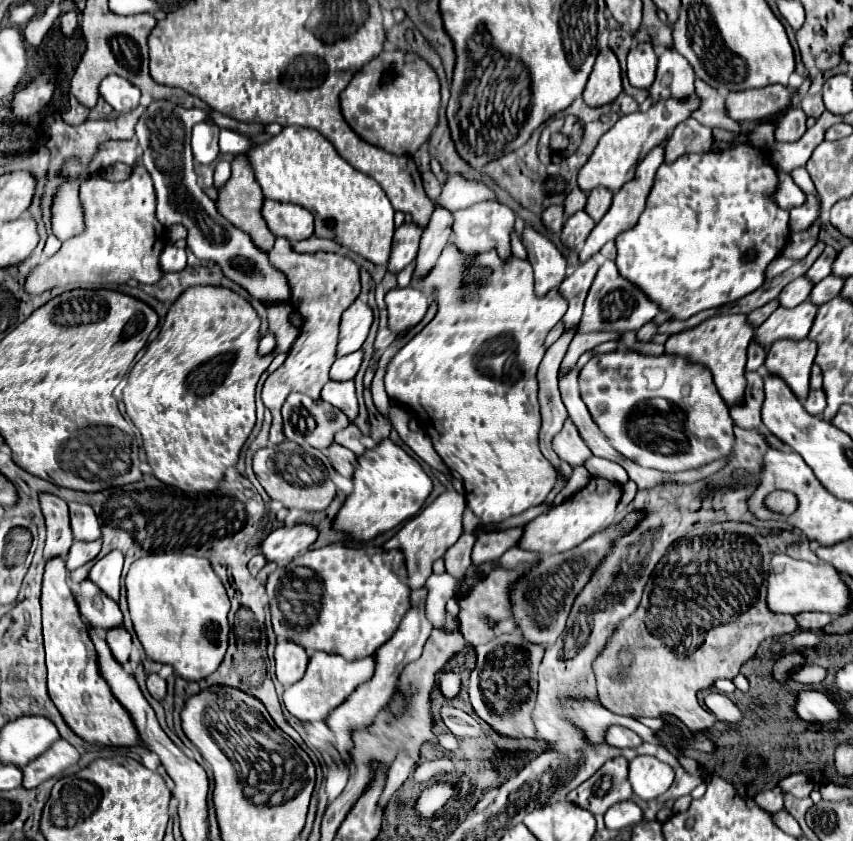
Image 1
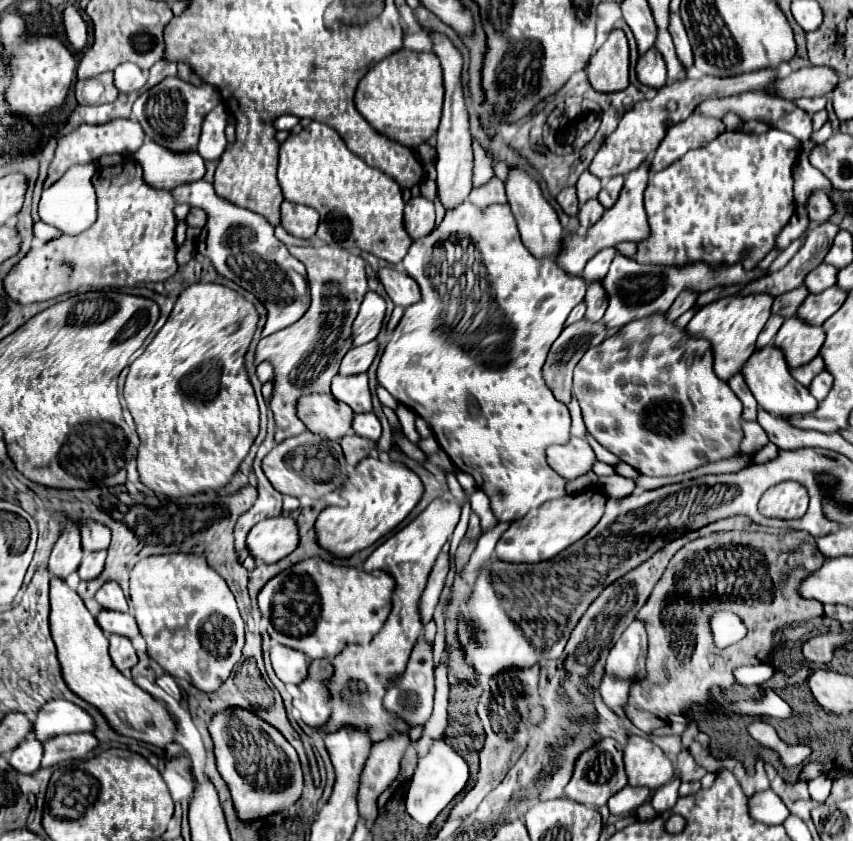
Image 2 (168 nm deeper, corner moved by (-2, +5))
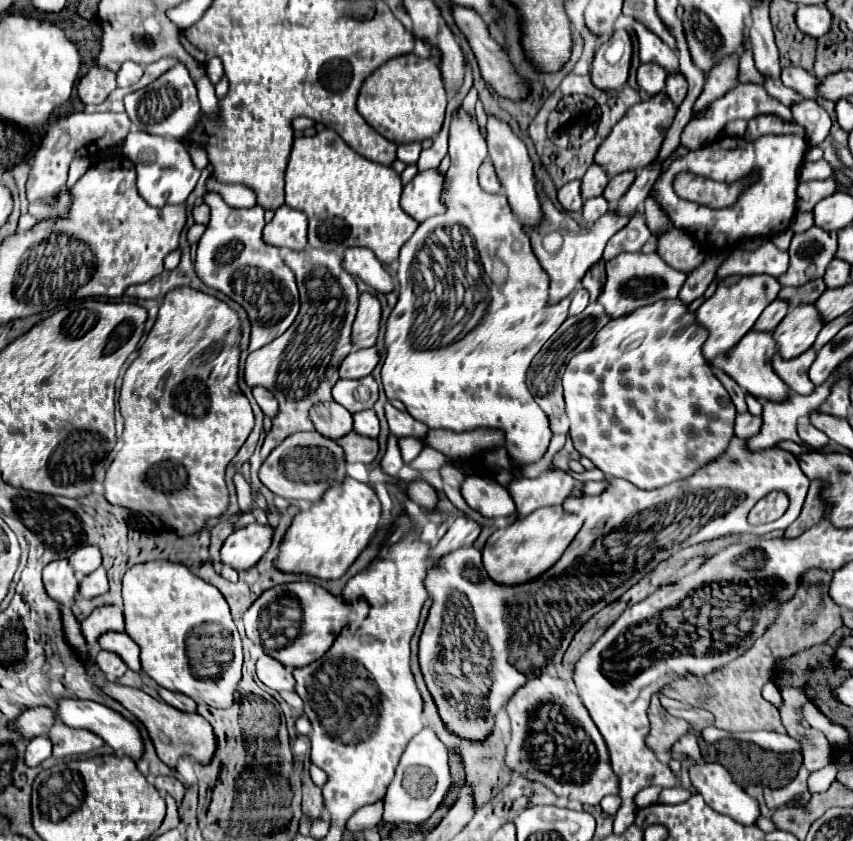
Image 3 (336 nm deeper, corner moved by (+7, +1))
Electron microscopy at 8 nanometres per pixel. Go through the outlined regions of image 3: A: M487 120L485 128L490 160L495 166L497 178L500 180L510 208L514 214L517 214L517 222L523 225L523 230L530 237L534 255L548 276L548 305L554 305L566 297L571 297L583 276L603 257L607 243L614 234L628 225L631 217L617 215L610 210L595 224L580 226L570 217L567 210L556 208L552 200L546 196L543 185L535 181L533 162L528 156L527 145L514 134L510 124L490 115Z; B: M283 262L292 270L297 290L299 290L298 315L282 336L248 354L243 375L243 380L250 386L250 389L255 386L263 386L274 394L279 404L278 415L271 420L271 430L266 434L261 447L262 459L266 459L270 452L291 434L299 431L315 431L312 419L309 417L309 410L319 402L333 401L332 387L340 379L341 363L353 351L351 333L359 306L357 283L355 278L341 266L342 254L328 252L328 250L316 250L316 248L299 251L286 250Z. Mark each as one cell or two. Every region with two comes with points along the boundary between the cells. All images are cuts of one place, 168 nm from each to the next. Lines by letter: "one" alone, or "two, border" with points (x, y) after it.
A: two, border (535, 181), (534, 186), (540, 204), (541, 220), (535, 225), (523, 227)
B: one

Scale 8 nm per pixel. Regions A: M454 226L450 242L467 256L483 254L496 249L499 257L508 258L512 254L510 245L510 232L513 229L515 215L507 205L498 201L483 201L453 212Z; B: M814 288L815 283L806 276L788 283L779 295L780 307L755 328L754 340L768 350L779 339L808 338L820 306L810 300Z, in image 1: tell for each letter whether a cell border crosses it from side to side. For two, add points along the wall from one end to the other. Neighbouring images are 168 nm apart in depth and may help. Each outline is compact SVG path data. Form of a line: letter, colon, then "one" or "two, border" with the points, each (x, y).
A: one
B: two, border (809, 300), (804, 300), (792, 307), (780, 306)

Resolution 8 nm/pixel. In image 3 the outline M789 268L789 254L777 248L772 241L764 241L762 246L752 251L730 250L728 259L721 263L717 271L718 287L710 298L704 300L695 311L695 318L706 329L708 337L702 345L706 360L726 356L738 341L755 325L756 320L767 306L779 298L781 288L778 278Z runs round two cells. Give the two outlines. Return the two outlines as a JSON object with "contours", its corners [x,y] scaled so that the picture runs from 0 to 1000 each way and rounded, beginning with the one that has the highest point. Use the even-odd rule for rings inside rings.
{"contours":[[[[896,287],[893,293],[882,298],[865,296],[856,297],[853,308],[845,313],[841,331],[851,328],[880,328],[898,326],[913,331],[925,319],[925,302],[911,295],[905,287]]],[[[898,326],[859,327],[841,332],[839,347],[825,357],[821,366],[815,370],[816,380],[830,396],[830,401],[823,410],[823,420],[832,430],[841,424],[851,423],[857,415],[865,410],[865,405],[882,391],[896,367],[913,354],[913,347],[918,342],[912,335],[912,331]]]]}

